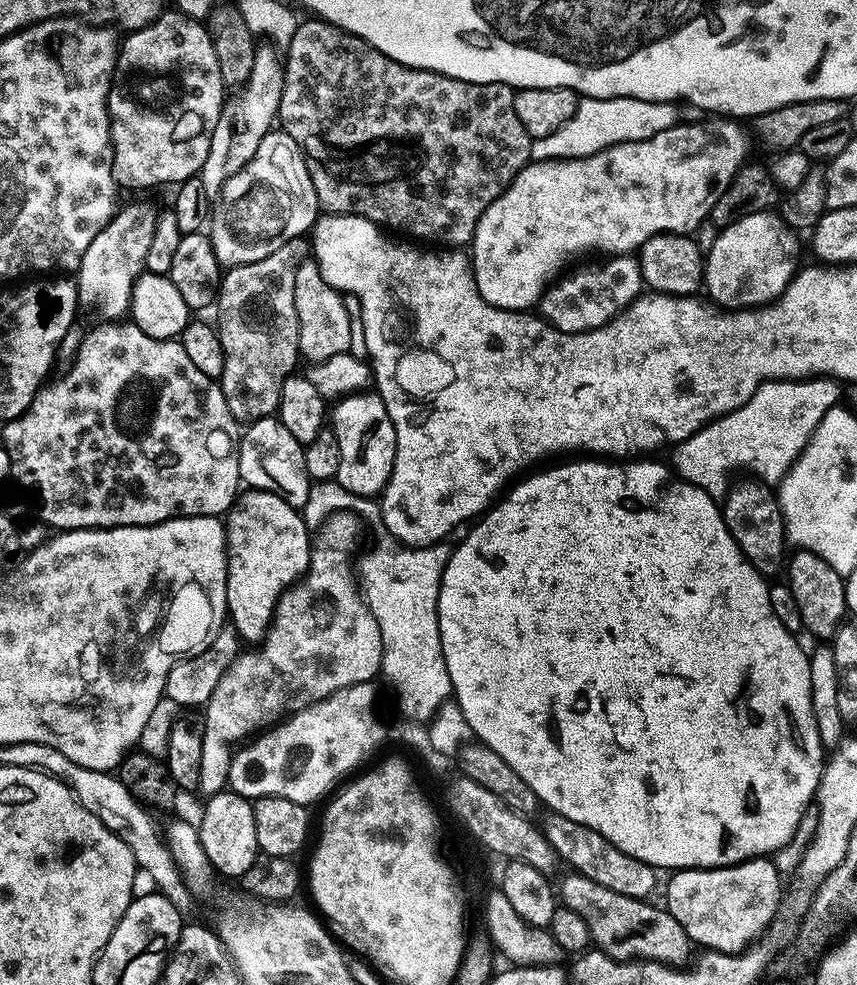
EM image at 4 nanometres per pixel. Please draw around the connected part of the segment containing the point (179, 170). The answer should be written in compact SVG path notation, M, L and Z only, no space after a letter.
M164 10L152 24L145 28L129 31L125 35L126 38L123 37L116 58L114 83L108 92L108 118L112 121L112 173L121 189L156 188L159 184L179 186L185 180L197 175L202 162L206 162L206 154L210 154L210 138L214 134L214 126L218 126L218 114L226 99L226 85L222 78L222 70L218 70L218 54L214 54L214 42L210 38L207 27L201 21L195 20L193 16L187 16L182 10L171 11Z

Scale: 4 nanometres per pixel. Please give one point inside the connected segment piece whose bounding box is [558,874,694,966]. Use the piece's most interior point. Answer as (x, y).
(625, 928)

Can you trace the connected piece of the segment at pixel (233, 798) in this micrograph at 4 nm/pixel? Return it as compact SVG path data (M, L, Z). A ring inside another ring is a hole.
M221 790L203 801L204 813L198 819L202 850L221 877L239 878L254 866L261 855L258 834L254 831L253 801L231 790Z

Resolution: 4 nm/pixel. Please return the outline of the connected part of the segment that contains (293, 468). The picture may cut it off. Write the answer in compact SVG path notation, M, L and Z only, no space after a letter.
M275 415L253 420L243 429L238 470L241 481L248 488L278 494L278 498L282 498L290 507L297 510L304 510L308 504L308 495L314 488L306 470L304 445L298 442L298 438L294 438L294 434L290 434L290 430L286 430L286 426L282 426L282 422Z

